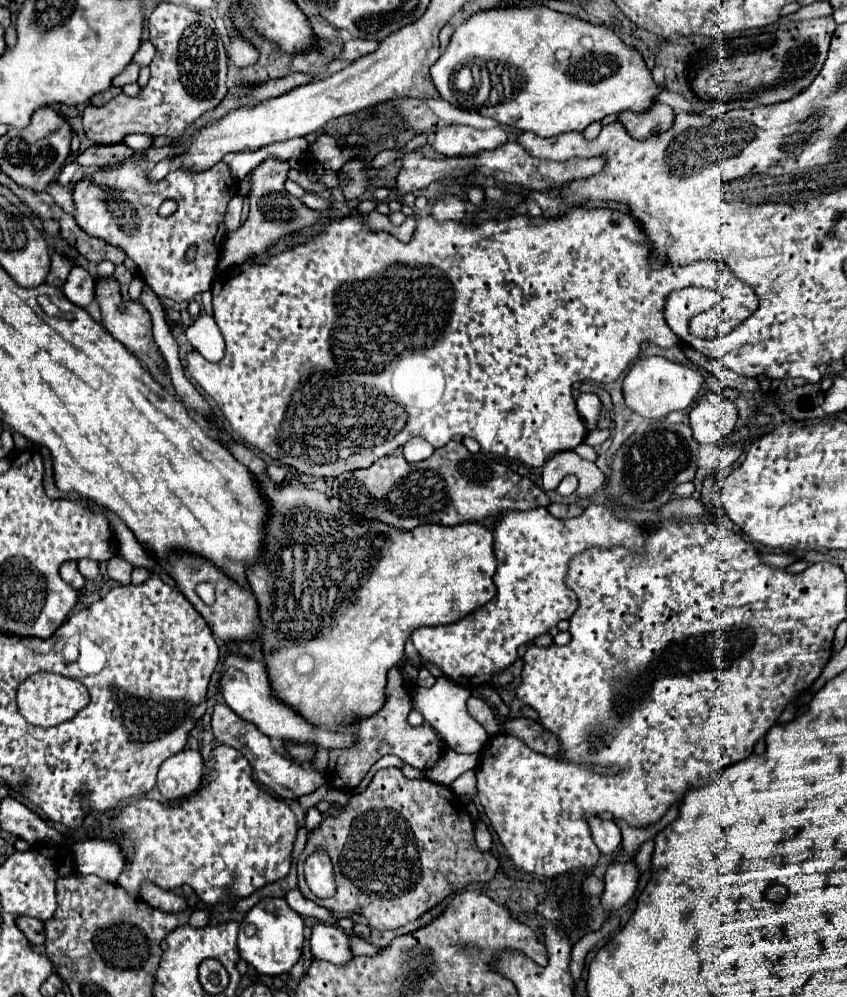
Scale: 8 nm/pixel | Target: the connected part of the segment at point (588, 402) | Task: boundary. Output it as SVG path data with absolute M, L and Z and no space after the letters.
M581 393L576 399L576 407L587 431L595 429L603 407L601 399L595 393Z

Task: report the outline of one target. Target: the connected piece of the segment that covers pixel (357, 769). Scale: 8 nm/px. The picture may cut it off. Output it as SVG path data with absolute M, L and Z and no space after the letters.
M393 667L389 671L387 701L383 705L383 709L379 713L371 715L369 719L355 723L359 743L353 749L333 749L331 751L329 767L325 771L327 783L331 787L335 787L335 789L355 789L363 781L367 771L377 763L377 759L381 759L383 755L389 755L389 753L401 757L405 763L409 763L411 767L421 769L421 771L431 769L439 761L439 757L443 755L443 741L437 735L437 731L429 723L421 723L419 727L413 727L413 725L407 723L407 715L413 709L411 697L413 697L411 685L403 679L399 667Z

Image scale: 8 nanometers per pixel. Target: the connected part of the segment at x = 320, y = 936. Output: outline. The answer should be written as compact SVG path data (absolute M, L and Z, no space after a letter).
M321 923L311 931L311 953L315 959L325 959L333 965L345 965L353 959L349 935L339 927Z

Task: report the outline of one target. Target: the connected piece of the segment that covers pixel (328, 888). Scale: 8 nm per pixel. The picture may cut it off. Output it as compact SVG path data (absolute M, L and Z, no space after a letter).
M325 851L313 853L305 863L305 877L311 891L319 898L329 898L335 894L336 885L333 879L333 865Z

